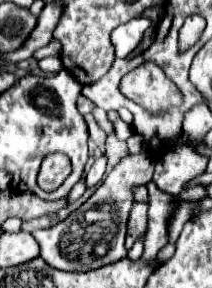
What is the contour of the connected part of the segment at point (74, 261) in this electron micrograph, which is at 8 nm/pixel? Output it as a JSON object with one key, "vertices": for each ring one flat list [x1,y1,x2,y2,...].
{"vertices":[[150,153,124,157,80,209,76,209,64,221,56,223,50,229,32,231,34,239,40,245,42,259,50,267,62,271,92,271,126,257,128,251,124,247,124,235,126,235,128,211,134,201,132,187,146,185,152,179,152,173,154,173,154,159]]}

